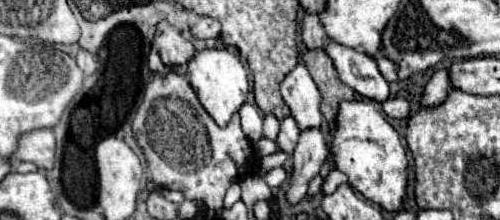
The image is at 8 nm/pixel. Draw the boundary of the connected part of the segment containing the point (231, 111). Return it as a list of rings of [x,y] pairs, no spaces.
[[[213,48],[195,52],[193,60],[189,62],[189,82],[199,96],[199,102],[209,112],[209,116],[215,120],[217,126],[227,126],[231,118],[239,112],[243,106],[247,92],[249,92],[249,80],[245,66],[241,64],[239,56],[229,48]]]

